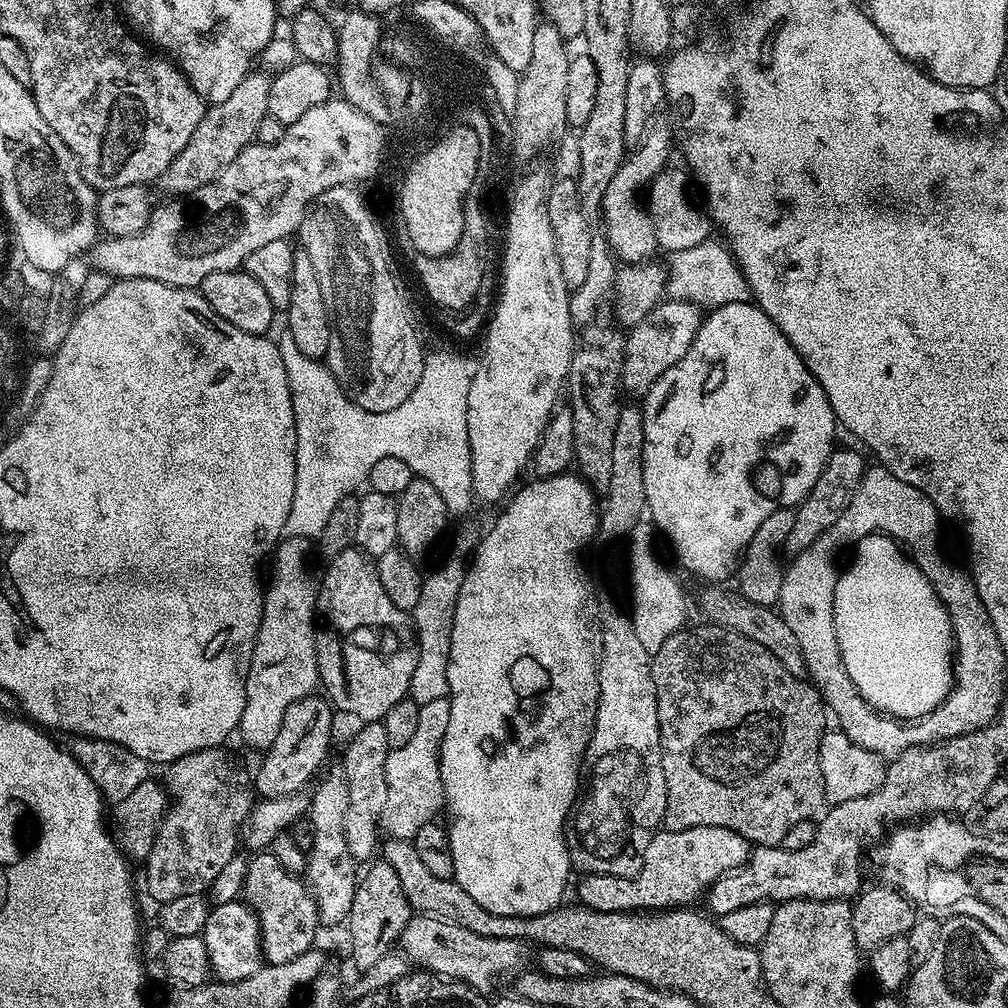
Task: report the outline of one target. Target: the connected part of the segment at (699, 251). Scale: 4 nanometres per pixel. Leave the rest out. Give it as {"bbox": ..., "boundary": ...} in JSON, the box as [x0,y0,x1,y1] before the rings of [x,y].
{"bbox":[666,238,752,310],"boundary":[[[709,238],[698,246],[690,246],[690,250],[673,252],[669,260],[672,261],[667,261],[666,264],[666,292],[671,299],[685,300],[704,310],[721,308],[734,302],[747,304],[752,300],[752,291],[742,270],[736,264],[732,253],[719,239]]]}

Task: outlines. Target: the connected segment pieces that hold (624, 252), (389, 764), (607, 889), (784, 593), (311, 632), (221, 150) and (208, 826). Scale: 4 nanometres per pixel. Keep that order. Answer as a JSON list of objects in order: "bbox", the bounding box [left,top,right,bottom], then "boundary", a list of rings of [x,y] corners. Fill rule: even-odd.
[{"bbox":[600,122,674,265],"boundary":[[[659,122],[653,123],[647,134],[641,138],[640,143],[631,149],[631,152],[620,163],[618,174],[606,186],[606,194],[600,203],[602,217],[604,216],[603,239],[608,241],[613,256],[625,265],[643,264],[651,261],[658,245],[654,238],[654,222],[650,218],[642,193],[651,184],[659,172],[669,167],[674,152],[674,132]],[[673,136],[673,140],[672,140]]]},{"bbox":[380,697,450,840],"boundary":[[[448,697],[437,698],[434,702],[426,702],[420,705],[420,713],[418,714],[418,727],[416,733],[406,741],[406,746],[398,746],[391,749],[386,758],[386,806],[380,815],[380,823],[383,831],[388,831],[387,835],[393,840],[411,840],[418,834],[418,830],[422,830],[422,826],[433,823],[437,819],[436,816],[445,807],[444,787],[442,786],[442,770],[440,769],[440,747],[442,746],[442,738],[446,738],[446,725],[450,723],[450,702]]]},{"bbox":[575,826,749,912],"boundary":[[[694,826],[686,830],[670,832],[657,831],[646,846],[642,870],[636,876],[611,876],[610,874],[584,874],[579,877],[580,885],[576,888],[575,899],[585,908],[599,912],[631,912],[641,910],[675,910],[692,906],[696,899],[703,897],[714,881],[722,878],[727,872],[739,868],[748,858],[749,841],[739,836],[734,830],[722,826]]]},{"bbox":[778,466,1006,758],"boundary":[[[883,466],[869,467],[864,473],[862,482],[846,510],[806,550],[795,553],[791,557],[792,565],[784,568],[784,581],[780,591],[780,602],[778,611],[780,617],[790,626],[794,638],[798,638],[798,646],[802,646],[802,658],[806,658],[807,679],[815,684],[816,691],[820,693],[820,699],[824,702],[824,707],[837,720],[839,731],[850,738],[850,742],[858,742],[866,750],[885,758],[894,758],[902,754],[902,750],[919,748],[929,744],[936,744],[940,740],[949,740],[958,734],[970,734],[982,726],[986,726],[998,714],[1000,701],[1005,699],[1004,692],[1004,660],[1006,654],[998,642],[998,634],[994,630],[994,622],[990,622],[990,614],[986,614],[986,606],[982,606],[982,598],[978,598],[978,590],[974,586],[971,575],[964,572],[956,564],[948,564],[944,557],[944,548],[940,545],[940,524],[942,517],[940,511],[930,502],[930,498],[920,488],[910,486],[910,482],[902,482],[902,478],[894,478],[890,470]],[[876,533],[895,538],[901,545],[913,548],[920,552],[918,567],[929,582],[932,589],[938,594],[940,601],[944,603],[948,616],[952,619],[952,634],[954,637],[954,675],[952,677],[952,689],[948,691],[948,696],[932,712],[927,712],[924,716],[919,716],[916,720],[901,720],[891,716],[885,716],[883,712],[878,712],[870,707],[858,694],[858,686],[846,674],[846,666],[842,662],[842,654],[838,646],[836,637],[836,627],[832,621],[832,607],[834,606],[834,590],[836,589],[836,577],[838,575],[838,564],[836,559],[840,556],[840,551],[844,547],[855,545],[856,541],[863,536],[870,536]]]},{"bbox":[238,536,320,750],"boundary":[[[284,536],[274,549],[276,569],[272,581],[264,588],[262,622],[255,632],[256,645],[252,665],[246,678],[246,706],[238,729],[252,748],[266,750],[282,730],[286,710],[303,696],[313,695],[320,679],[316,661],[318,635],[318,580],[308,569],[310,541],[297,536]]]},{"bbox":[158,70,272,198],"boundary":[[[253,70],[246,78],[242,78],[242,82],[238,82],[234,94],[230,94],[226,102],[211,105],[205,111],[190,142],[186,142],[174,162],[170,162],[170,166],[166,166],[166,170],[160,175],[158,187],[165,192],[165,197],[183,198],[206,186],[211,180],[218,178],[218,174],[226,166],[230,166],[234,158],[238,158],[238,154],[247,144],[255,141],[258,125],[262,123],[262,118],[268,116],[271,81],[272,76],[269,73]]]},{"bbox":[143,746,254,902],"boundary":[[[221,746],[219,748],[207,748],[206,750],[198,750],[186,754],[182,758],[178,758],[173,764],[167,765],[166,772],[168,772],[168,780],[166,784],[167,791],[171,796],[171,804],[167,812],[164,813],[164,819],[161,820],[159,828],[156,830],[156,841],[150,850],[148,859],[143,865],[144,880],[148,883],[148,892],[156,899],[156,902],[163,902],[165,900],[173,900],[174,898],[182,898],[186,894],[198,894],[199,892],[207,893],[211,889],[212,883],[226,867],[226,862],[230,862],[232,856],[237,855],[238,841],[242,836],[242,829],[244,821],[247,820],[254,807],[254,776],[251,771],[247,772],[242,765],[236,761],[236,756],[232,752],[227,752],[227,747]]]}]

